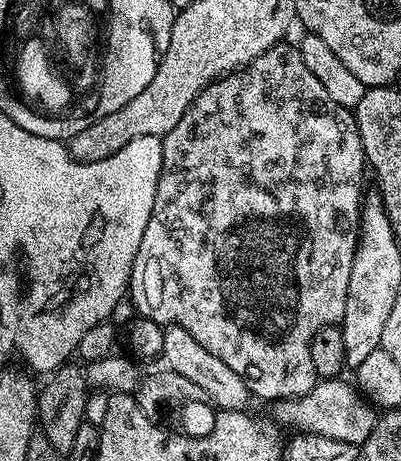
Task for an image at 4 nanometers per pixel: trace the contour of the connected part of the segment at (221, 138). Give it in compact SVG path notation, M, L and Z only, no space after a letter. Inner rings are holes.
M288 45L271 46L269 50L262 52L262 56L254 59L249 66L241 66L234 73L226 74L223 78L218 78L215 82L210 83L192 101L190 108L186 108L182 120L178 120L178 124L174 124L174 128L170 128L170 132L164 135L162 139L164 144L164 151L162 152L162 172L158 180L158 188L154 192L154 208L150 212L150 220L146 224L146 232L142 232L142 244L138 244L138 252L134 256L134 264L132 265L132 278L128 281L130 302L132 298L133 304L136 305L136 314L139 317L152 319L160 323L164 328L181 326L186 332L190 332L194 336L194 339L202 344L203 348L218 356L218 359L222 360L231 371L236 372L245 381L246 388L252 396L256 398L272 398L271 400L297 398L306 392L310 392L310 388L314 388L317 384L318 379L314 372L314 364L310 364L310 340L314 340L314 332L318 332L318 328L337 325L346 308L346 288L350 284L350 268L356 255L356 244L360 233L360 211L362 209L360 185L364 182L364 170L366 171L366 159L364 149L362 148L362 140L356 131L355 113L347 110L345 106L334 104L334 100L330 100L330 95L326 93L326 88L322 88L322 83L314 76L314 72L310 72L310 68L306 68L299 49L295 45Z

